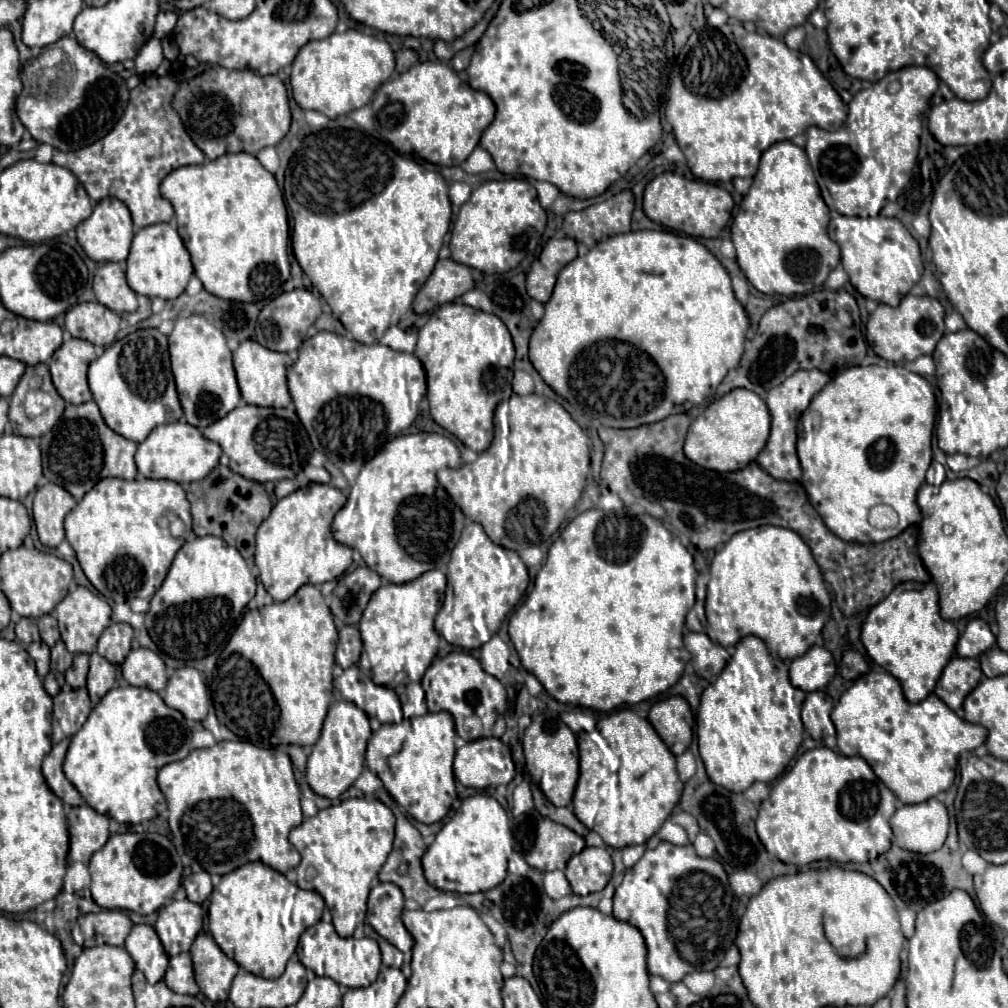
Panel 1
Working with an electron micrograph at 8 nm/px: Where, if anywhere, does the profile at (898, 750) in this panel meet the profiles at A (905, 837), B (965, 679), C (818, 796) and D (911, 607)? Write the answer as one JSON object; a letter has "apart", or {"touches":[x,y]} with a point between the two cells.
{"A":{"touches":[916,803]},"B":{"touches":[945,703]},"C":{"touches":[873,772]},"D":{"touches":[901,687]}}

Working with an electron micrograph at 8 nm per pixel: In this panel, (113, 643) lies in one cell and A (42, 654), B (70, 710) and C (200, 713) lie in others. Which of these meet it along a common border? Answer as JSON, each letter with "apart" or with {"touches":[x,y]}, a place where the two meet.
{"A":"apart","B":"apart","C":"apart"}

